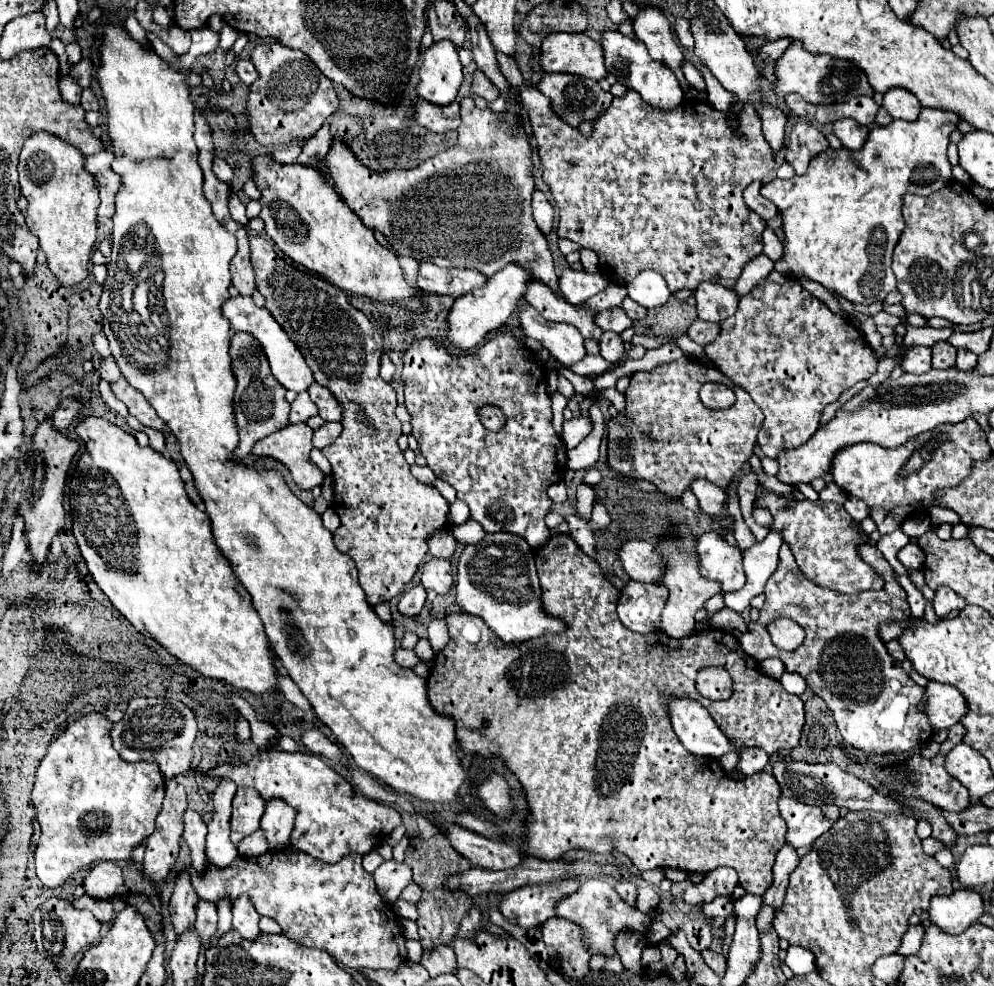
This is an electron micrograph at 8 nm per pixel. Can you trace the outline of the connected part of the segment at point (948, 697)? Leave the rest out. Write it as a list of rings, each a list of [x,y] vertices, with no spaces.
[[[931,680],[925,686],[919,710],[927,714],[929,724],[935,730],[951,728],[953,724],[959,722],[963,714],[967,714],[967,706],[963,706],[963,696],[959,696],[953,686]]]

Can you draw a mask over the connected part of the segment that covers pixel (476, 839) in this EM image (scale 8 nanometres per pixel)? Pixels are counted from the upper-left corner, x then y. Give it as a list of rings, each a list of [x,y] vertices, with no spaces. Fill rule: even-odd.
[[[439,824],[439,832],[449,840],[455,852],[459,852],[463,858],[467,858],[471,864],[479,868],[509,870],[519,866],[519,862],[523,860],[517,848],[501,840],[483,838],[457,824]]]

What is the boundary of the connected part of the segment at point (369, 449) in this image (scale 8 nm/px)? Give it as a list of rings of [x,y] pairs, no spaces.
[[[251,236],[251,264],[257,274],[257,290],[267,298],[267,310],[285,330],[285,334],[295,342],[303,354],[307,366],[313,370],[315,382],[329,388],[343,408],[341,434],[339,438],[323,448],[321,452],[331,462],[333,476],[333,510],[341,518],[341,526],[333,532],[333,540],[339,552],[351,556],[359,570],[359,584],[365,590],[367,602],[377,606],[381,602],[391,602],[403,588],[413,580],[419,564],[425,560],[429,546],[427,540],[437,530],[449,528],[449,502],[437,492],[435,486],[421,484],[409,472],[409,464],[403,458],[397,438],[401,436],[401,422],[395,418],[395,390],[381,380],[379,362],[383,354],[383,340],[379,330],[365,318],[363,312],[353,308],[343,290],[335,288],[327,280],[299,272],[277,256],[269,240],[263,236]]]

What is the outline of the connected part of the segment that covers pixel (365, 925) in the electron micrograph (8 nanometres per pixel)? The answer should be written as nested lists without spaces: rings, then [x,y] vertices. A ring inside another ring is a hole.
[[[281,850],[281,852],[267,852],[259,858],[243,858],[237,856],[237,862],[231,864],[223,874],[215,874],[215,870],[205,872],[203,876],[192,876],[191,884],[199,898],[207,898],[209,902],[217,902],[221,896],[229,894],[231,898],[237,898],[239,894],[247,892],[261,916],[269,916],[277,920],[277,924],[283,928],[283,934],[291,940],[299,940],[303,946],[321,948],[327,950],[337,962],[341,962],[345,968],[359,970],[359,968],[385,968],[385,970],[397,970],[407,960],[405,950],[405,936],[401,926],[397,924],[397,916],[393,914],[391,906],[383,904],[385,900],[377,892],[377,886],[373,882],[373,876],[363,870],[361,856],[349,854],[337,864],[325,864],[315,858],[311,858],[305,852],[297,850]]]

